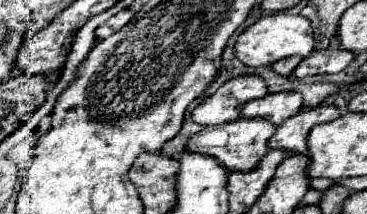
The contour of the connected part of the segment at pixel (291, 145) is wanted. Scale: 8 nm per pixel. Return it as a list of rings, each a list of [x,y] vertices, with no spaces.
[[[320,104],[314,108],[300,110],[296,116],[290,116],[276,128],[276,134],[272,140],[268,140],[270,148],[284,148],[286,152],[296,154],[308,154],[306,150],[306,138],[312,126],[336,120],[340,116],[340,110],[334,104]]]

